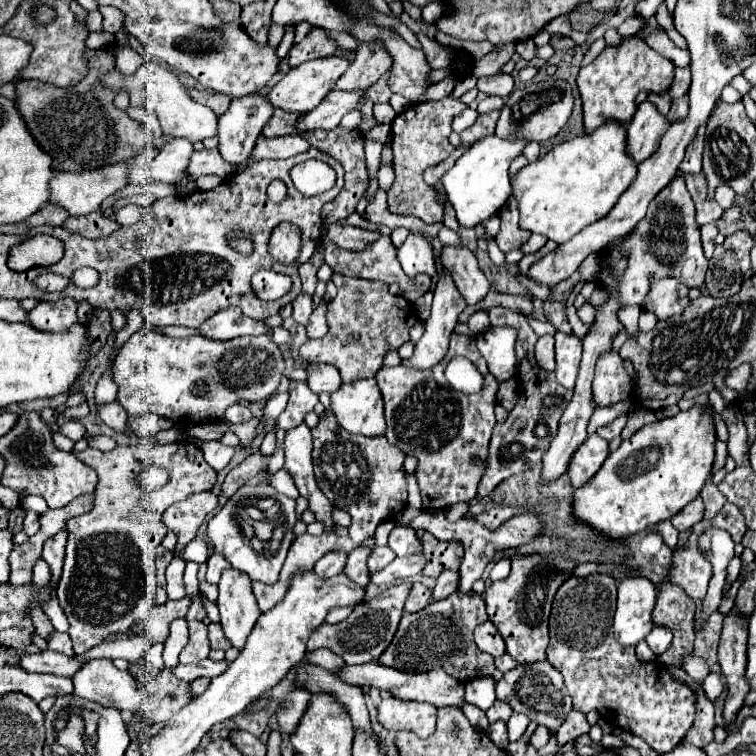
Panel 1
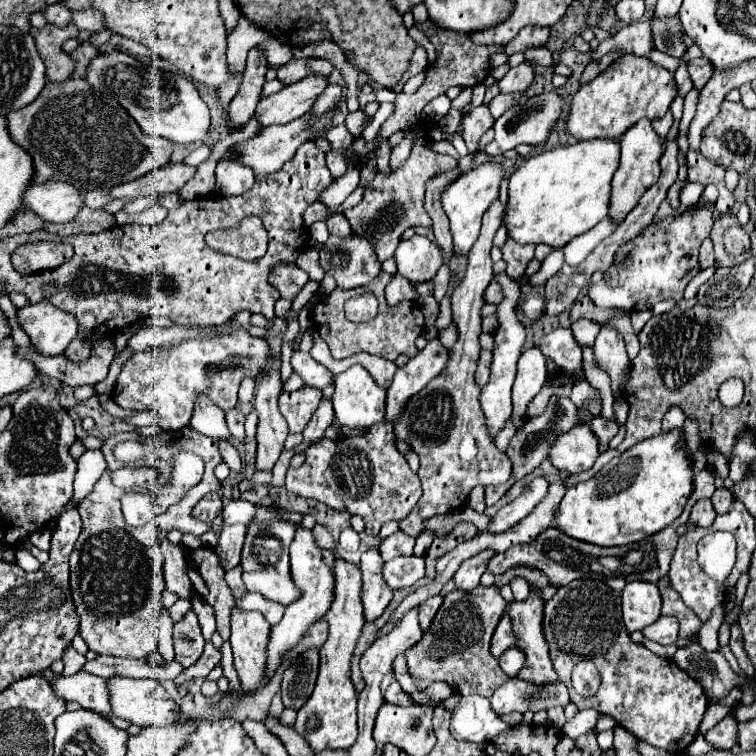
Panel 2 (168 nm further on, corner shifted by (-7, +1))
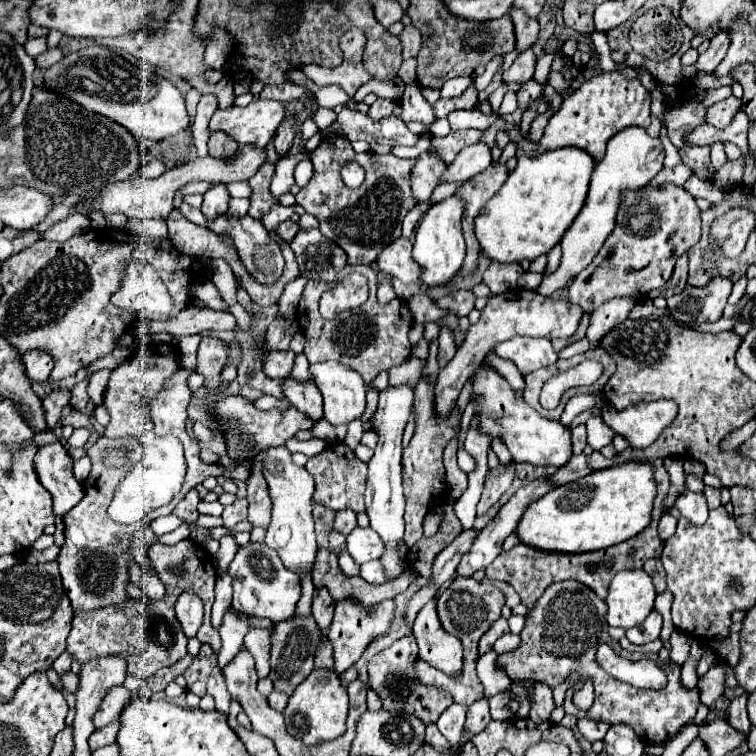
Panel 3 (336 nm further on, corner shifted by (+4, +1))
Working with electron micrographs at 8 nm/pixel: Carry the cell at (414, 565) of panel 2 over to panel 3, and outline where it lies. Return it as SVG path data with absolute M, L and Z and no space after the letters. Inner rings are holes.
M371 561L371 563L365 563L361 565L361 573L359 573L367 583L385 583L385 575L383 575L383 567L379 561Z

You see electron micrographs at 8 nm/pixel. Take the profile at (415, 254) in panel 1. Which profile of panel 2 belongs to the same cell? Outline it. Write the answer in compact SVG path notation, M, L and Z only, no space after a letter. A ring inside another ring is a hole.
M414 235L406 241L400 241L394 259L398 273L412 283L434 279L436 271L442 267L442 253L438 245L424 235Z

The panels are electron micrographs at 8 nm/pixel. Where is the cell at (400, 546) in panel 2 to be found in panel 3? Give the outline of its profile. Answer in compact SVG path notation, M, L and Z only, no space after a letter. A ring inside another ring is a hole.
M355 527L347 537L347 549L355 563L367 563L379 559L383 553L383 543L371 527Z

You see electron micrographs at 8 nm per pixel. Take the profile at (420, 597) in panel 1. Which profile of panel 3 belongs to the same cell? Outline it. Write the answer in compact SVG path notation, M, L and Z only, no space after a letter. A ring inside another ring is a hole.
M429 601L415 617L413 635L419 643L419 657L443 671L449 677L457 677L463 667L463 647L455 635L447 635L441 627L435 601Z

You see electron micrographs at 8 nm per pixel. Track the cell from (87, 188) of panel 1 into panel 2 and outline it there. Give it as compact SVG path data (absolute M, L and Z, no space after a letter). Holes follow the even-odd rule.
M44 181L28 187L24 193L26 207L36 211L44 221L68 223L76 219L80 207L84 207L84 195L70 183Z

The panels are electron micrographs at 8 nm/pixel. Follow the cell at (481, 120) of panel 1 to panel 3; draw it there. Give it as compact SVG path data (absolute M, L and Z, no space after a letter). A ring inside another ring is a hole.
M477 129L451 131L447 137L433 137L431 149L449 165L457 157L457 153L461 151L461 147L477 143L479 137L481 137L481 131L477 131Z

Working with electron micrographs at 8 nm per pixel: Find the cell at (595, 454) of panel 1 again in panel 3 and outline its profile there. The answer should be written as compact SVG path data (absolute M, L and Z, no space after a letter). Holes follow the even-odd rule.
M483 367L473 375L473 397L475 415L479 417L479 431L491 439L501 439L517 463L533 463L539 467L559 469L569 461L571 453L571 435L569 429L559 421L549 421L541 417L533 407L529 407L511 385L493 369Z

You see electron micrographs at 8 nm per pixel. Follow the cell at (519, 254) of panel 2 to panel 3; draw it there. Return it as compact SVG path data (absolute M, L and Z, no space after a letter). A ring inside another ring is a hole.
M491 261L489 269L483 273L483 283L491 289L491 295L499 295L517 287L517 279L523 269L519 263L497 263Z

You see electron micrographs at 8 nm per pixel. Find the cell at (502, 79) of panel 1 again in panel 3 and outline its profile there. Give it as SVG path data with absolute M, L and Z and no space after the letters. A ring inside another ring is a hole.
M531 49L523 51L513 61L513 65L507 71L503 71L503 81L505 83L525 83L525 81L529 81L533 77L533 71L535 71L535 61L537 61L537 57Z

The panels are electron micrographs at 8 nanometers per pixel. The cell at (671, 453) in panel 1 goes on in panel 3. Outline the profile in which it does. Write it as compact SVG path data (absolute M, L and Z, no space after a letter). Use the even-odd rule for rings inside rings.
M631 461L611 469L593 471L591 475L561 485L531 503L515 533L521 543L539 551L575 555L605 549L635 537L649 525L655 493L651 463Z

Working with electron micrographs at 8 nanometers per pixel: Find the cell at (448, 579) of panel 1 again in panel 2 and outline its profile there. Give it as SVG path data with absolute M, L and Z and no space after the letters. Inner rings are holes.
M482 551L478 555L466 559L458 567L454 577L452 577L456 589L460 589L460 591L474 591L480 585L480 577L486 571L486 563L488 563L490 557L494 557L492 551Z

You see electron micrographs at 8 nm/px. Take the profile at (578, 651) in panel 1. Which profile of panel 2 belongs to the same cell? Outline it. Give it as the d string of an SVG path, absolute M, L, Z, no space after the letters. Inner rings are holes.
M578 579L556 591L544 607L544 635L550 645L550 659L558 679L570 689L578 709L598 709L632 731L638 739L668 753L684 751L696 737L708 699L698 681L684 673L672 659L658 657L642 643L634 643L622 619L620 593L596 583ZM578 661L592 661L600 673L600 689L592 697L582 697L572 689L572 669Z

